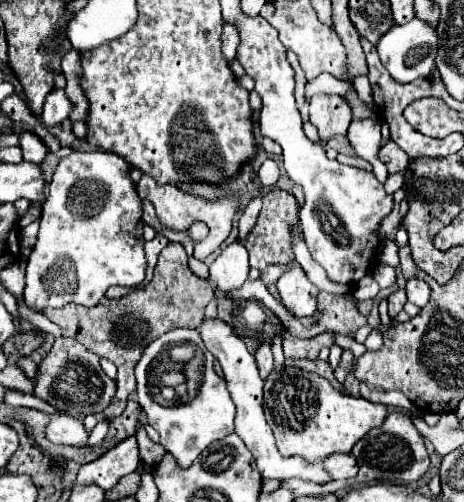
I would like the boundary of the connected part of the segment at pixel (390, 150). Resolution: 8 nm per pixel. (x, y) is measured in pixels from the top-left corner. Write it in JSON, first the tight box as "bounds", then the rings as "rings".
{"bounds":[380,139,410,173],"rings":[[[388,139],[386,145],[380,149],[380,159],[386,163],[390,173],[404,171],[408,167],[408,163],[410,163],[410,157],[392,139]]]}

